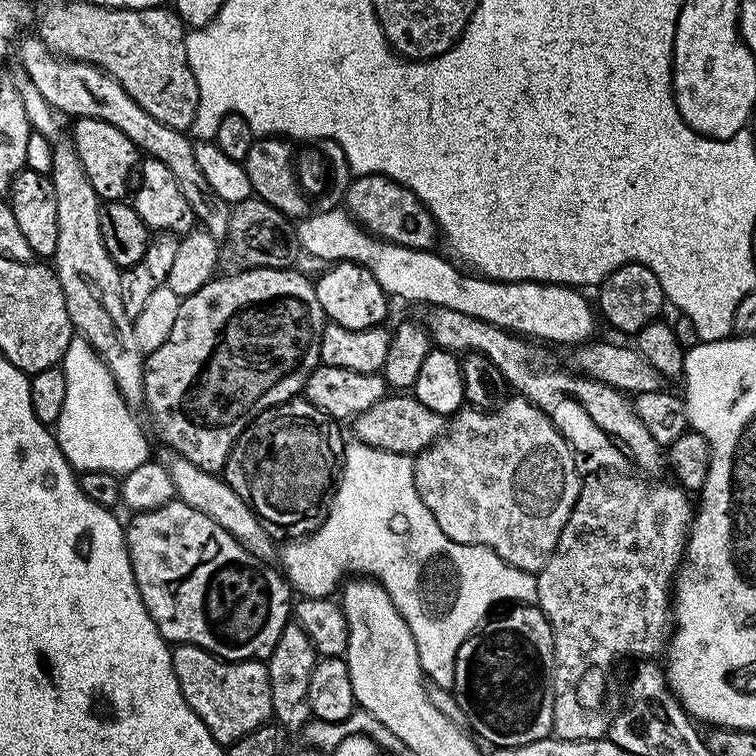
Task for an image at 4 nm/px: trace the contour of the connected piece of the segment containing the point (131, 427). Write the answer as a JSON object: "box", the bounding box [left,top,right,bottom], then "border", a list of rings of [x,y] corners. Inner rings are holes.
{"box":[54,335,149,474],"border":[[[73,335],[62,367],[66,374],[66,403],[54,426],[54,435],[73,470],[126,474],[149,463],[148,440],[136,421],[137,413],[122,398],[106,362],[100,360],[94,346],[83,336]]]}

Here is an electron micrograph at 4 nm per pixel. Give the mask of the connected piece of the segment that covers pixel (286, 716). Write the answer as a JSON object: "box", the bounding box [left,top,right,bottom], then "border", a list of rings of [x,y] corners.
{"box":[266,622,317,733],"border":[[[289,622],[282,630],[282,634],[278,634],[278,642],[274,642],[274,650],[266,661],[270,678],[272,714],[275,723],[285,733],[299,733],[312,716],[307,698],[310,690],[310,674],[314,674],[317,659],[314,646],[304,627],[298,623]]]}

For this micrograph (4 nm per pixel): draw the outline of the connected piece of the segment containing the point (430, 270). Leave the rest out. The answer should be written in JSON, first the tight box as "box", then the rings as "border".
{"box":[295,206,598,346],"border":[[[340,206],[325,212],[313,211],[295,225],[295,230],[296,241],[307,255],[309,252],[316,260],[328,260],[324,262],[361,264],[370,270],[370,274],[374,274],[374,278],[380,283],[382,290],[395,299],[397,296],[400,300],[410,300],[424,304],[423,306],[458,310],[458,314],[470,314],[470,318],[478,318],[482,322],[493,324],[495,328],[505,328],[508,332],[519,334],[524,338],[533,336],[536,340],[553,340],[556,344],[568,344],[567,346],[575,346],[593,339],[592,331],[596,328],[596,320],[598,324],[597,313],[594,311],[593,305],[591,308],[587,298],[580,293],[583,291],[577,290],[575,287],[563,284],[542,284],[534,280],[489,280],[479,274],[469,274],[457,267],[451,259],[448,261],[443,260],[440,256],[435,256],[437,254],[435,251],[407,248],[372,237],[356,224],[347,211]]]}

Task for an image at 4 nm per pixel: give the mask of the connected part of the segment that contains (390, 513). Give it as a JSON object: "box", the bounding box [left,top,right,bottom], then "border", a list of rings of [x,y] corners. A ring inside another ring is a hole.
{"box":[280,441,536,689],"border":[[[360,441],[349,443],[327,517],[308,537],[287,541],[288,544],[281,547],[280,568],[289,587],[305,599],[331,597],[345,576],[363,576],[384,585],[398,614],[402,614],[406,626],[410,626],[425,677],[440,687],[451,689],[458,646],[481,627],[482,621],[493,611],[492,604],[500,604],[503,600],[512,600],[508,602],[513,605],[536,604],[536,576],[510,566],[498,558],[498,554],[473,550],[467,544],[447,538],[417,492],[414,468],[413,459],[406,455],[378,450]]]}

